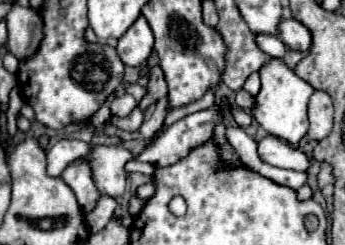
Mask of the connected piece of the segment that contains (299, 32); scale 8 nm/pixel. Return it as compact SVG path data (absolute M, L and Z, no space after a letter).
M293 18L279 22L279 38L289 50L307 52L311 48L311 32Z

